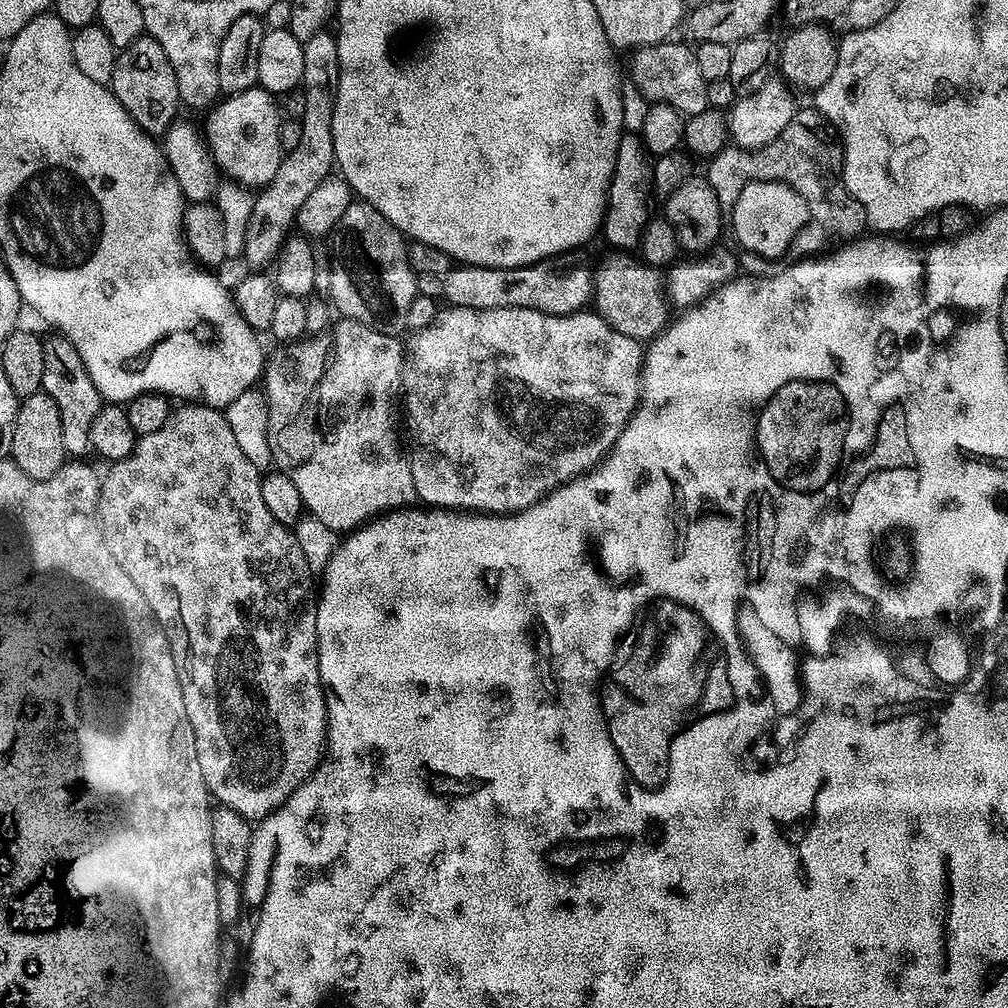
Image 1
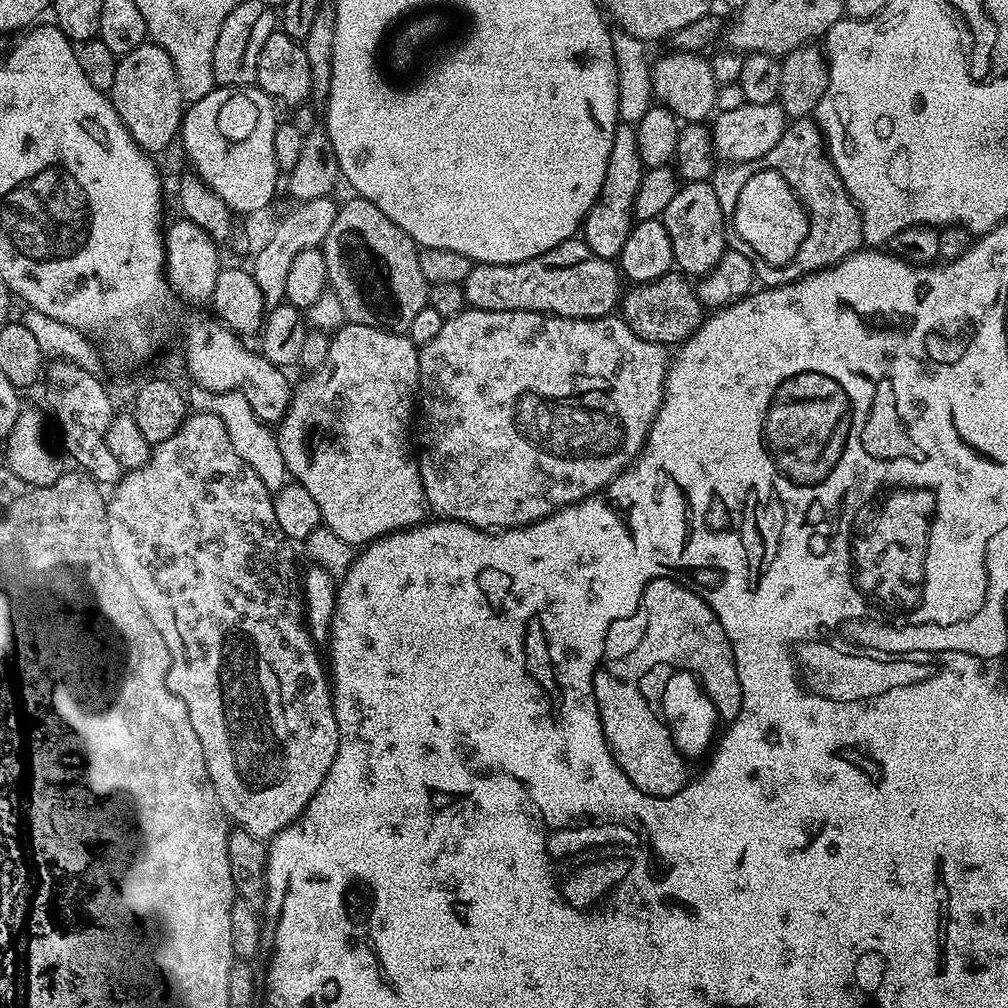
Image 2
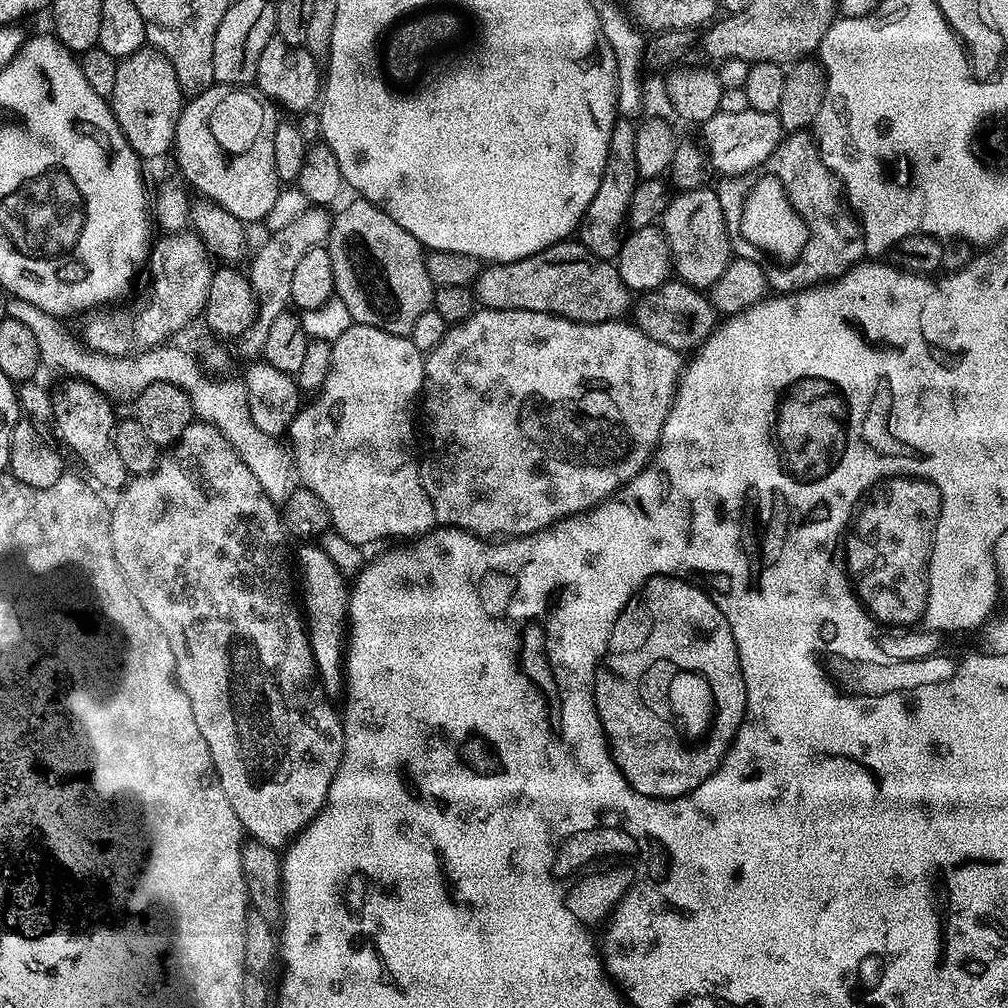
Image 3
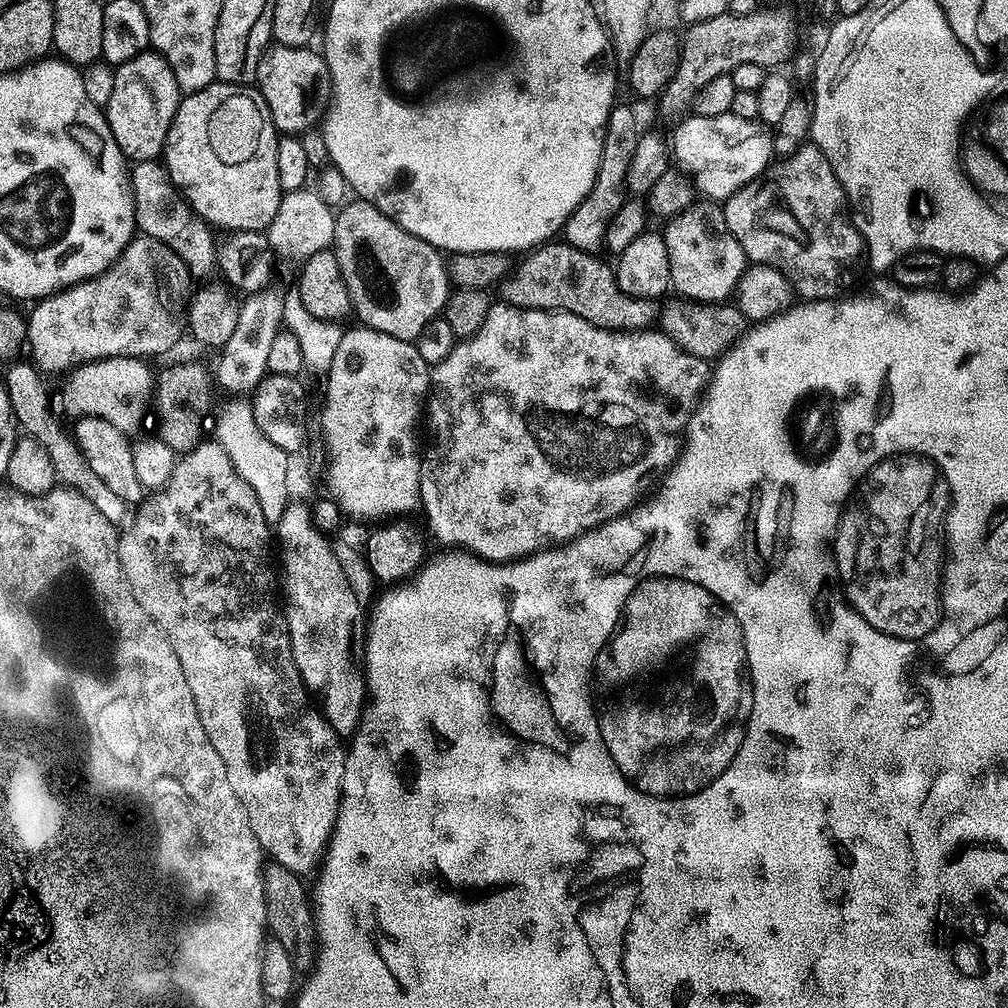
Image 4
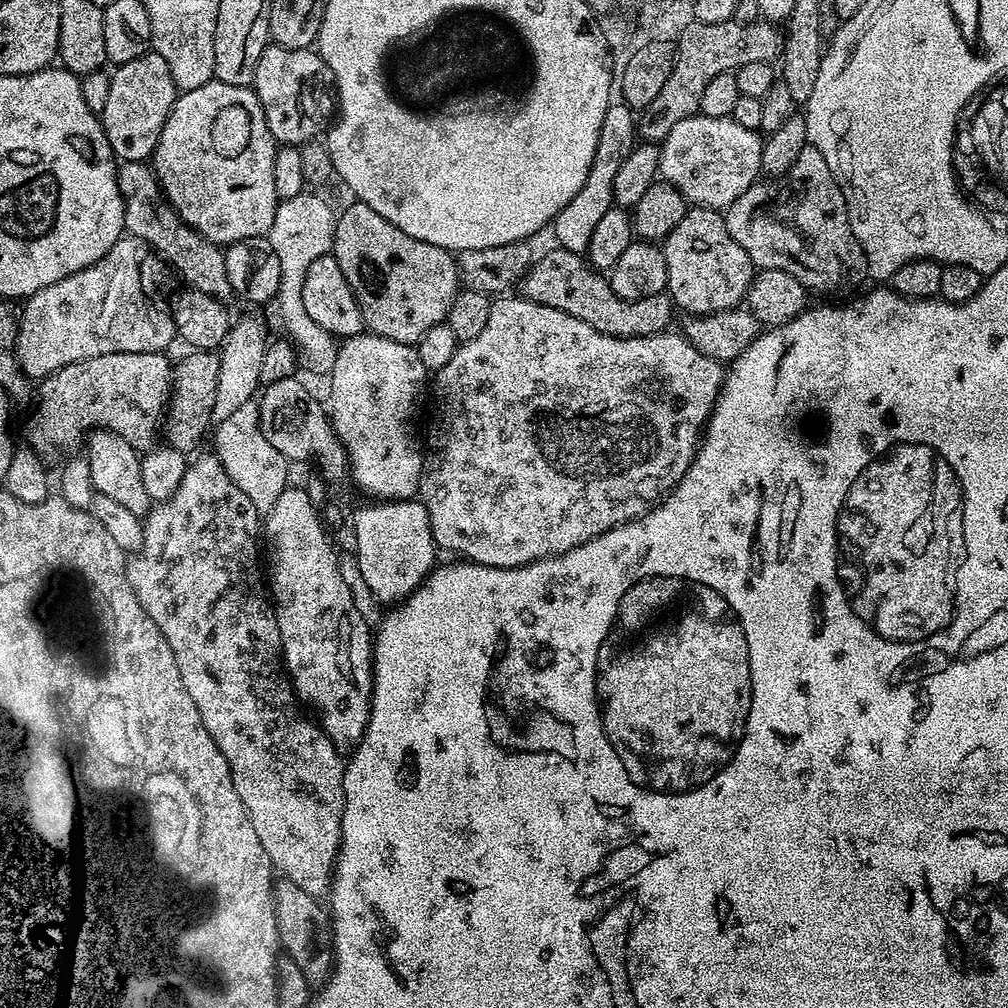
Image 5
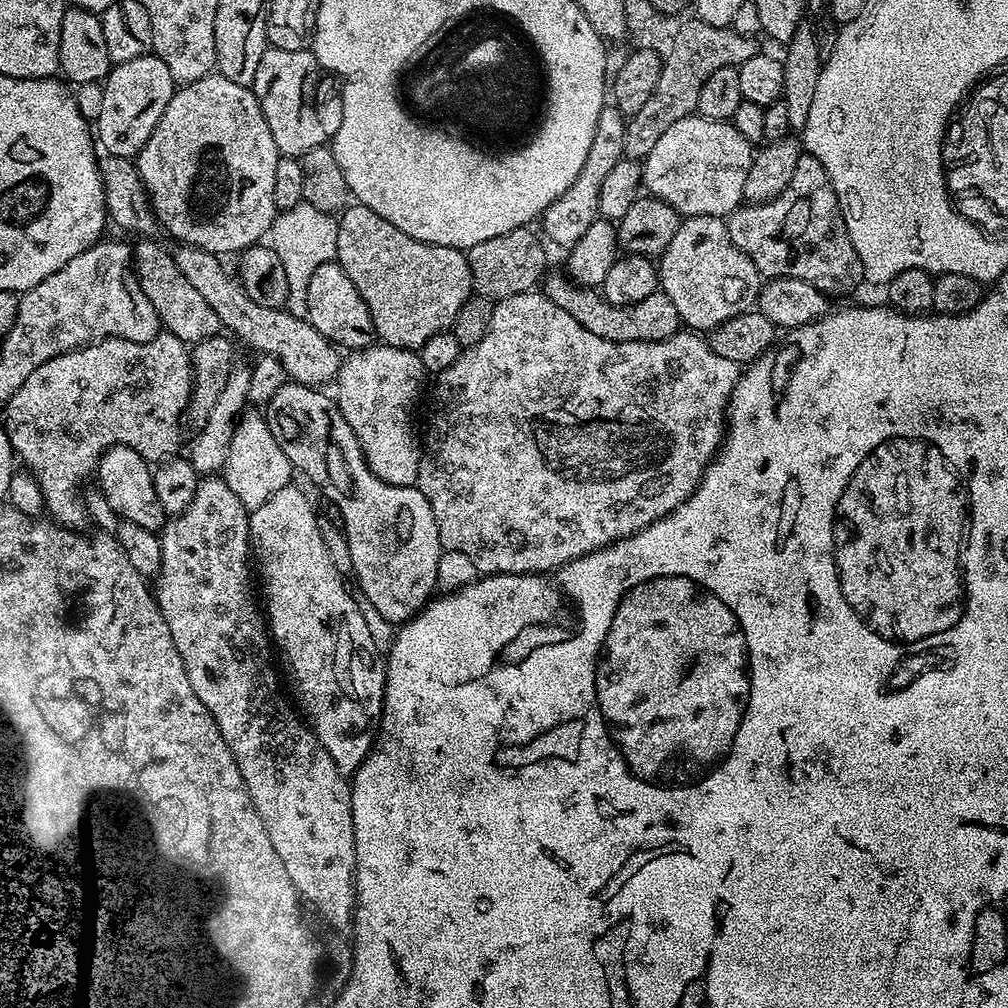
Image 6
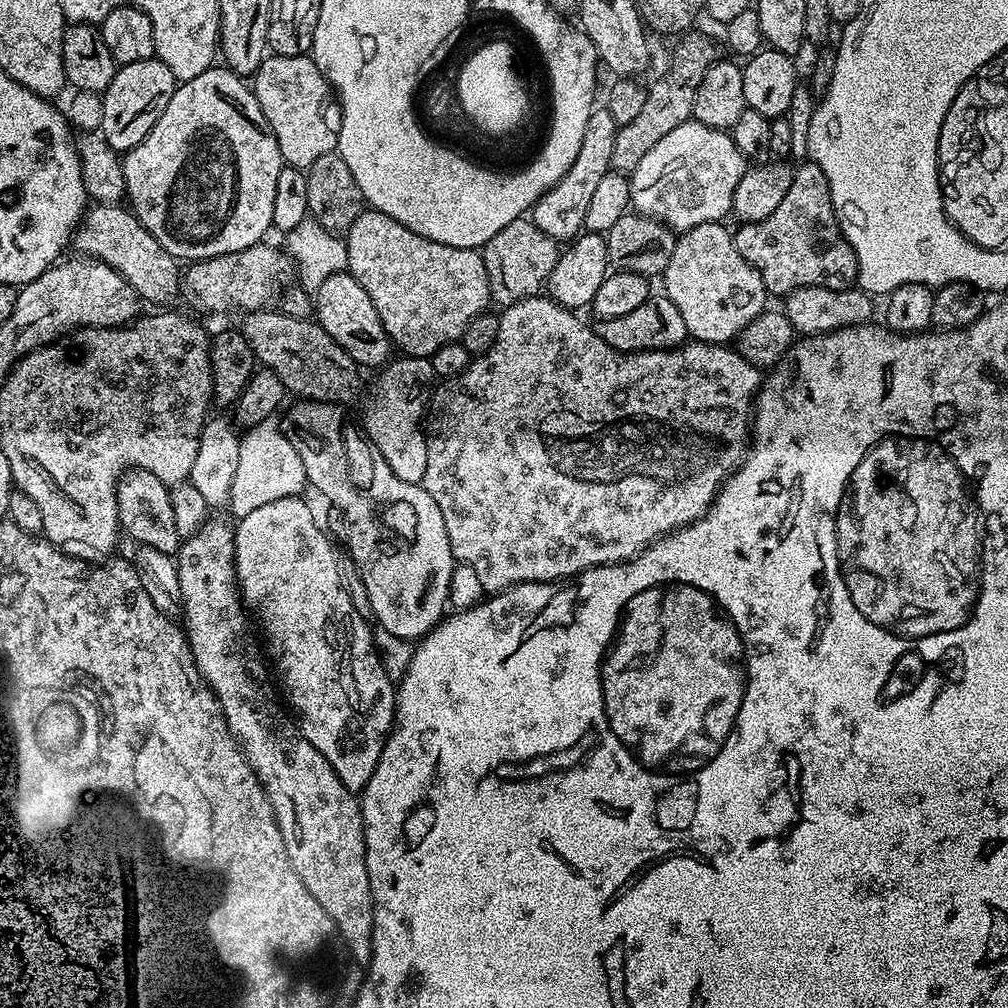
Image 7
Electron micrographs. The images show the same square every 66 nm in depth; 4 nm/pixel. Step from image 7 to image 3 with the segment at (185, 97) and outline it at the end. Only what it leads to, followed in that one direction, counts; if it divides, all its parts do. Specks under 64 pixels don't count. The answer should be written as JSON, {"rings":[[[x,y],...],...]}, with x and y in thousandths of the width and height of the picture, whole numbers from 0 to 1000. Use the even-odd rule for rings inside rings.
{"rings":[[[211,82],[210,86],[189,96],[179,109],[173,140],[173,156],[179,166],[178,174],[182,182],[188,188],[195,187],[203,199],[210,199],[233,216],[243,220],[261,219],[268,212],[268,206],[280,188],[272,169],[272,129],[276,122],[274,111],[276,107],[271,100],[246,85]]]}

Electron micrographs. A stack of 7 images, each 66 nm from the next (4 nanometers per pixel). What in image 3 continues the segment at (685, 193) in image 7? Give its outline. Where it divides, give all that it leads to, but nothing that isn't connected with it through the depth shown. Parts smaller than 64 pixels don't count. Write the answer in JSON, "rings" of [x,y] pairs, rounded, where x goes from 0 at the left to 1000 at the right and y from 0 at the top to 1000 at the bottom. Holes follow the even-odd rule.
{"rings":[[[747,107],[732,113],[712,110],[698,120],[696,130],[701,162],[707,163],[715,171],[713,174],[718,177],[749,172],[754,164],[760,161],[760,157],[764,157],[764,153],[774,144],[776,138],[774,119],[770,113],[749,111]]]}

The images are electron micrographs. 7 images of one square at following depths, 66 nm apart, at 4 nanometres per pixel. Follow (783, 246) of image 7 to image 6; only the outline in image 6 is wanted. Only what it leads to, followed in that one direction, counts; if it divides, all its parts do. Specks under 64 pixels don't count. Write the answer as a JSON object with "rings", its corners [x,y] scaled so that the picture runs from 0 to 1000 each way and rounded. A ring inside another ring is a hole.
{"rings":[[[795,153],[792,157],[792,169],[788,169],[788,177],[784,177],[784,185],[780,185],[782,194],[774,198],[774,206],[788,202],[788,206],[802,208],[804,216],[798,216],[800,222],[800,234],[804,240],[810,240],[812,246],[804,248],[804,264],[802,256],[796,256],[798,268],[792,268],[796,272],[798,280],[806,276],[812,280],[812,284],[819,284],[817,293],[822,296],[837,294],[840,290],[848,288],[852,282],[858,281],[857,269],[855,268],[855,256],[851,256],[851,248],[847,248],[847,240],[843,240],[843,232],[839,228],[839,220],[835,216],[835,208],[831,200],[831,192],[819,173],[819,165],[812,161],[812,157]]]}

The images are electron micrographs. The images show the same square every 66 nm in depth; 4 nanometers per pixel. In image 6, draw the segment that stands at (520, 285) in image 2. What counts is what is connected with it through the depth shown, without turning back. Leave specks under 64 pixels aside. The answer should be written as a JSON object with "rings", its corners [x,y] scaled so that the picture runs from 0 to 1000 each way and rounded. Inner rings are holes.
{"rings":[[[559,269],[556,270],[539,275],[540,293],[550,300],[550,304],[558,304],[558,308],[562,308],[569,319],[581,323],[585,331],[593,331],[593,335],[601,335],[605,339],[653,339],[664,337],[670,329],[676,328],[673,307],[657,289],[652,288],[645,292],[645,296],[637,296],[637,300],[632,302],[606,302],[590,285],[579,285]]]}

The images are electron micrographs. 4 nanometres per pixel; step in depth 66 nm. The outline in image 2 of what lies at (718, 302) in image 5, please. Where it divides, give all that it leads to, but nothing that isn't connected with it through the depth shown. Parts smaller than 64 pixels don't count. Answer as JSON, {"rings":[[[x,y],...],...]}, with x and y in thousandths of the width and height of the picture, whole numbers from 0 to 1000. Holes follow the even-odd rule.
{"rings":[[[702,179],[676,182],[664,204],[658,210],[657,217],[667,237],[669,262],[680,275],[700,274],[716,256],[720,248],[718,241],[718,213],[712,192]]]}

